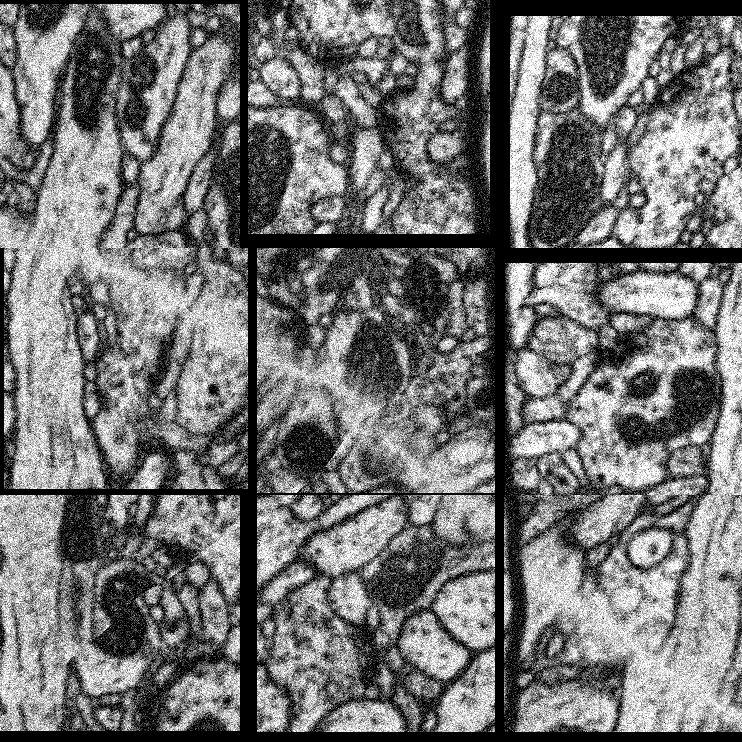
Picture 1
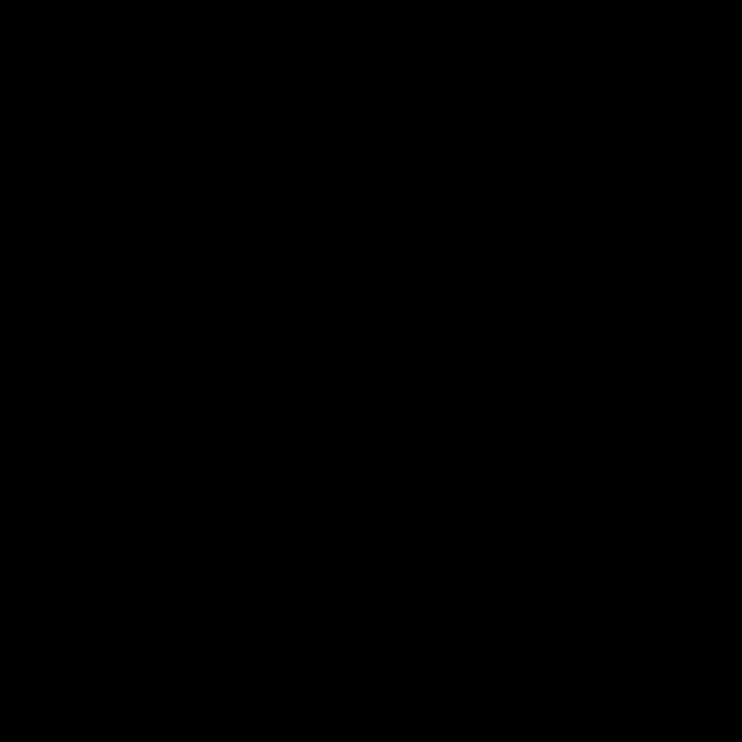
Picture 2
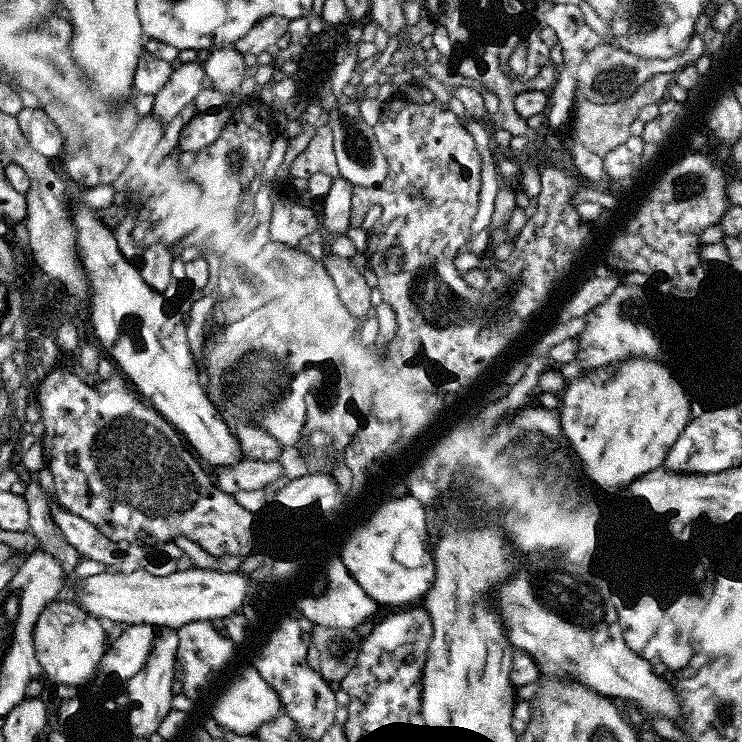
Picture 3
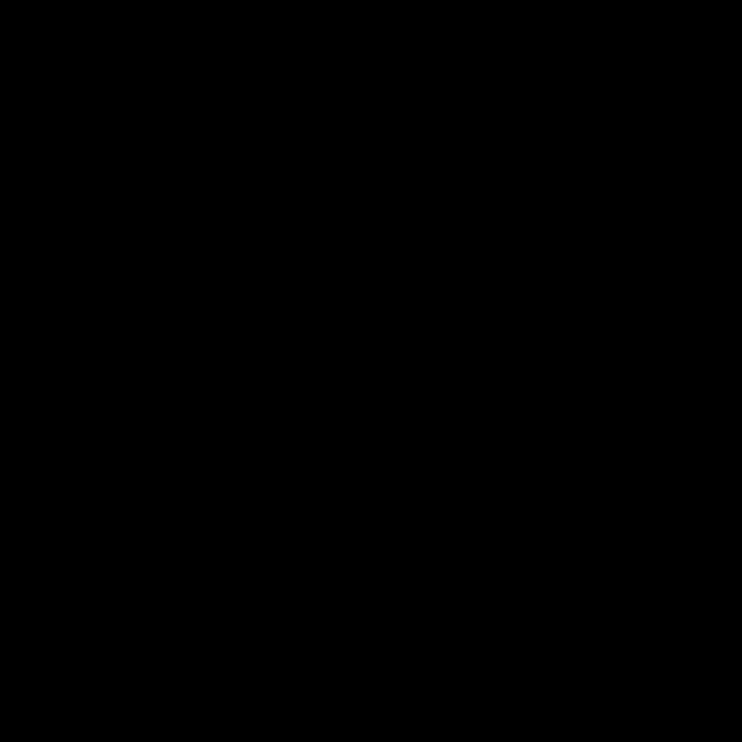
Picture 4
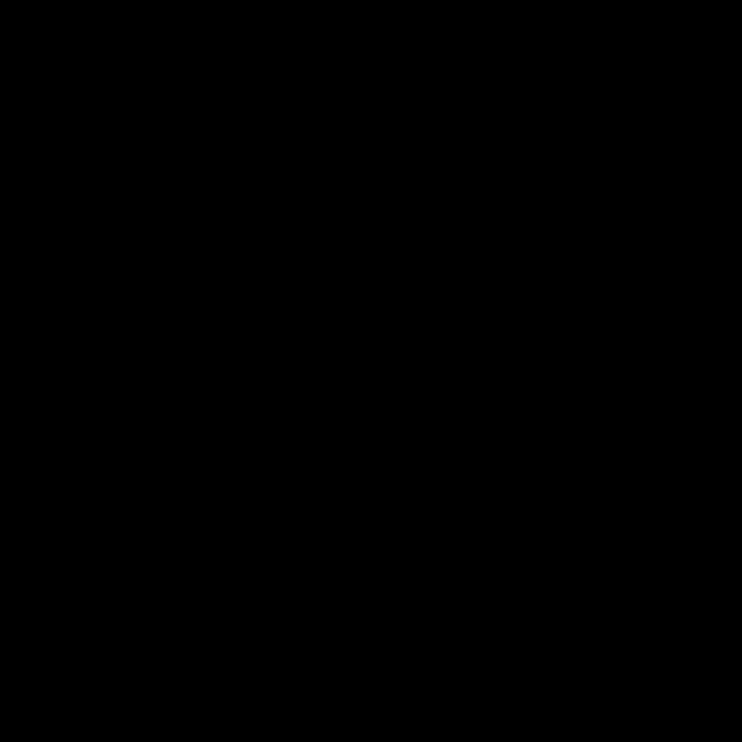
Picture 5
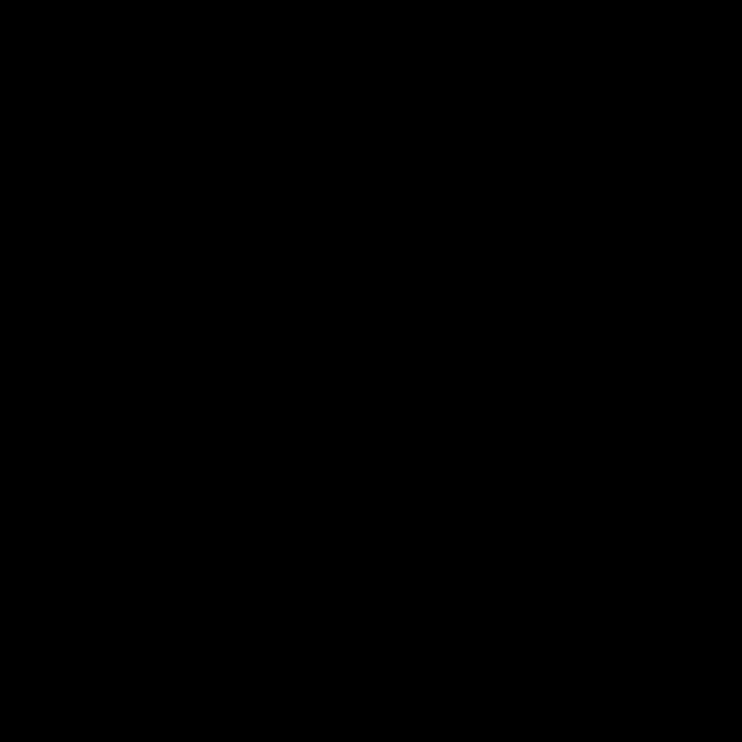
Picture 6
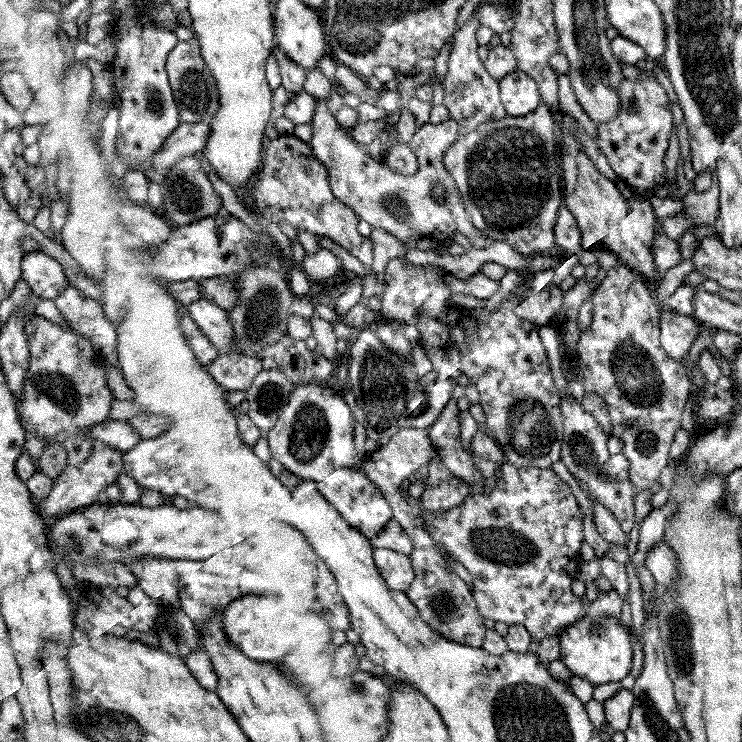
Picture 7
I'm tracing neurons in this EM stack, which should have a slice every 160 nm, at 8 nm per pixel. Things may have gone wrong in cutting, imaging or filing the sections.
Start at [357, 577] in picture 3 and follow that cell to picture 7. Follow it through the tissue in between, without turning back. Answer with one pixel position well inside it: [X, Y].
[267, 629]

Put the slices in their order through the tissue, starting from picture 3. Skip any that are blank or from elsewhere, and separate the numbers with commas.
3, 1, 7

